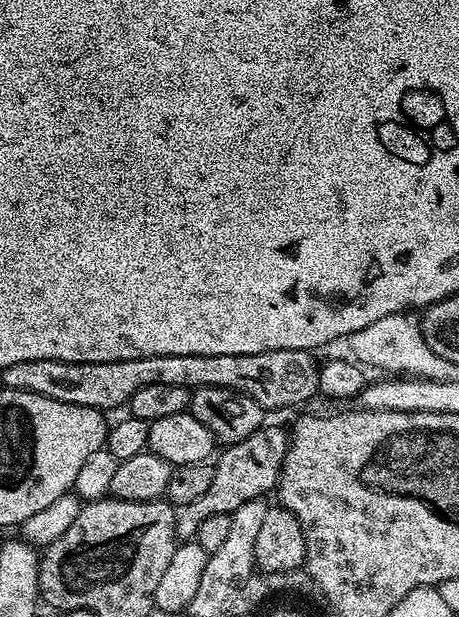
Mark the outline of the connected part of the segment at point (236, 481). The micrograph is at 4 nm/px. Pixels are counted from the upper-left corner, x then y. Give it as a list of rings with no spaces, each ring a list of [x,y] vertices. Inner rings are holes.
[[[259,428],[249,438],[236,444],[228,444],[218,453],[213,483],[197,502],[189,502],[175,510],[175,534],[180,541],[194,541],[197,530],[201,530],[201,522],[214,518],[216,514],[230,517],[237,506],[245,506],[247,502],[266,497],[266,492],[276,491],[279,475],[285,462],[285,454],[289,443],[289,432],[284,428]]]

